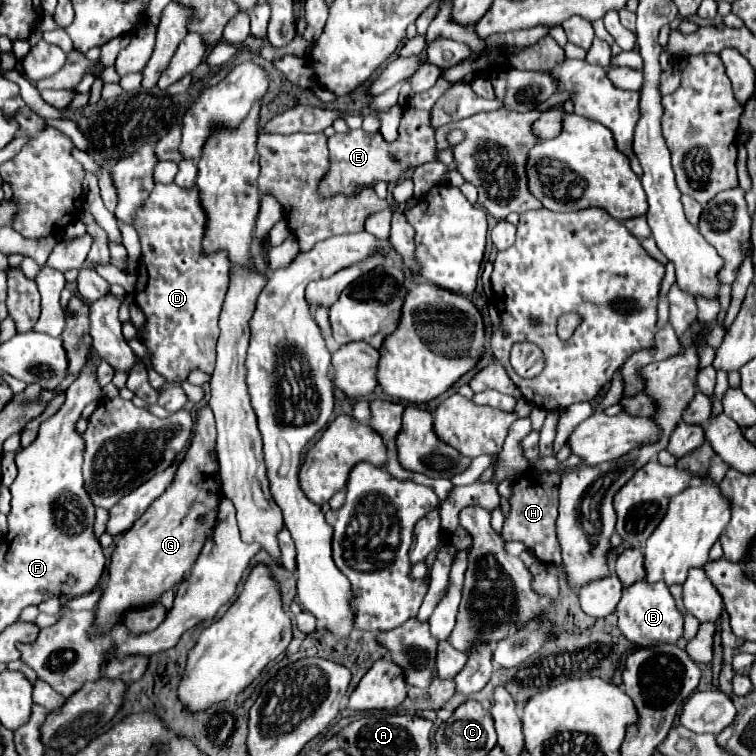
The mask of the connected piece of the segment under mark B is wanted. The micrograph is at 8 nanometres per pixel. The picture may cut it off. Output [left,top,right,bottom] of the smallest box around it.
[615,579,683,647]

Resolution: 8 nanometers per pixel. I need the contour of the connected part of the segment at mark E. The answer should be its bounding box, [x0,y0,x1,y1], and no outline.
[321,77,449,197]

